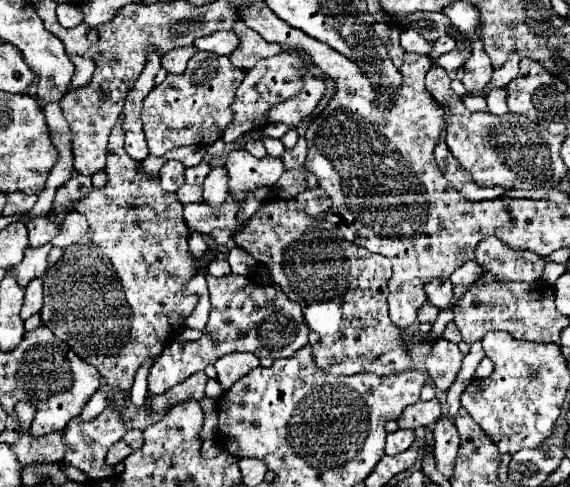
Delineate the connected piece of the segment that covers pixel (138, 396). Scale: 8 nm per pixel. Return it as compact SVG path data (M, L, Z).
M144 364L144 366L138 370L136 378L134 378L134 386L132 386L130 398L132 398L132 402L134 402L138 408L144 406L144 398L146 398L146 376L148 376L148 372L150 372L150 366L152 366L152 364Z

